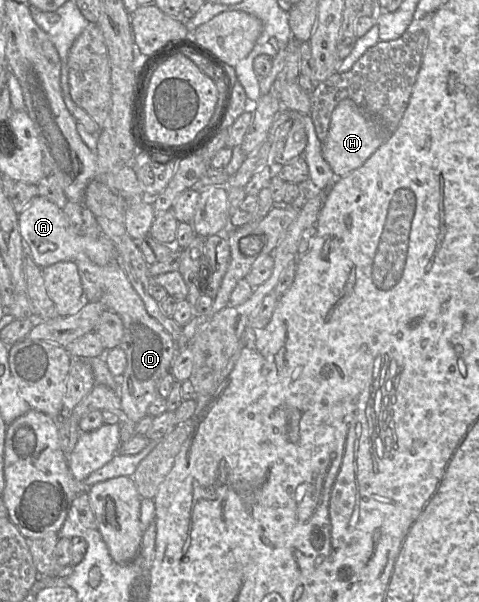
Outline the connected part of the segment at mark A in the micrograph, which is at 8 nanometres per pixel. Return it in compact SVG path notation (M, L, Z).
M35 197L19 214L18 224L21 237L30 248L32 259L40 268L60 261L75 261L82 256L101 266L117 262L117 250L108 238L103 235L76 234L71 229L63 209L45 197Z

